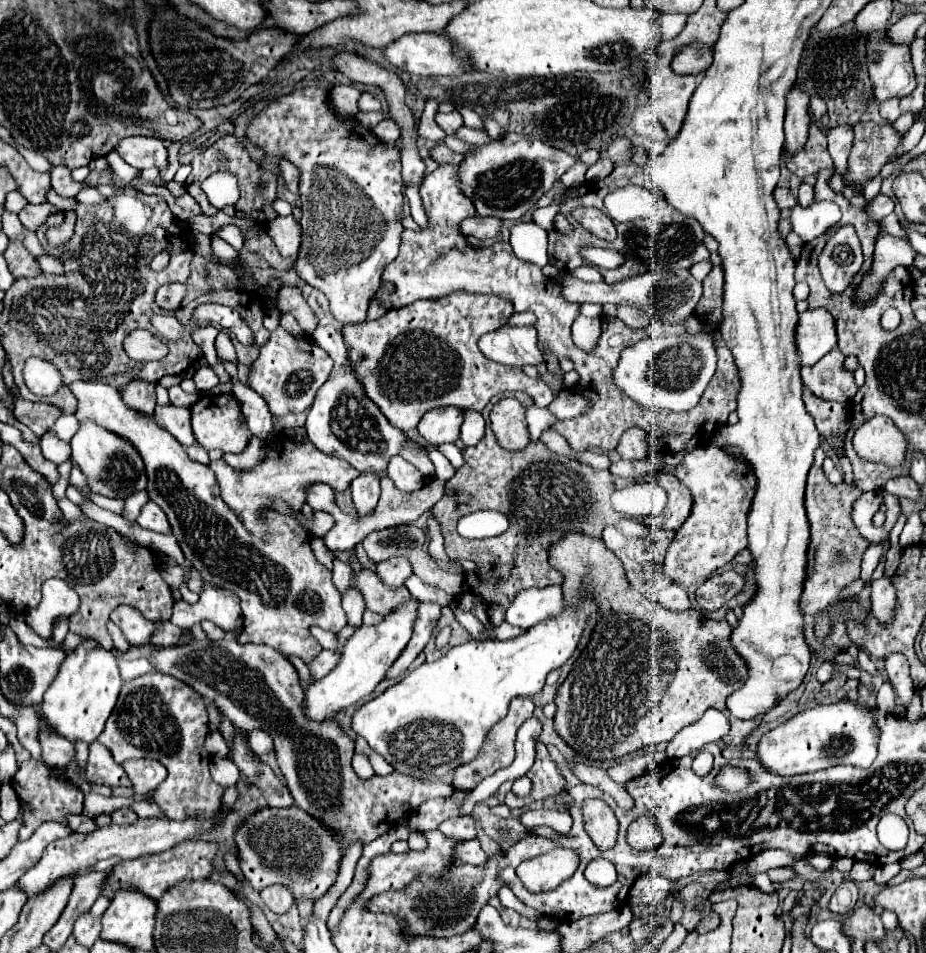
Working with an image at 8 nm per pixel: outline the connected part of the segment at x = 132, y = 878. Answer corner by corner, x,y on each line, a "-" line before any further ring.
186,842
182,846
176,846
174,850
166,850
162,854
150,854
150,856
142,856
136,860
124,860
118,866
114,866
114,870
108,874
106,886
104,886
104,896
112,898
114,890
118,890
120,886
126,888
136,888
142,890
144,894
148,894
154,900
160,900
160,896
170,890
172,886
176,886
176,882
186,882
186,880
204,880
210,878
210,874
214,872
212,864
214,858
218,854
218,844
216,842

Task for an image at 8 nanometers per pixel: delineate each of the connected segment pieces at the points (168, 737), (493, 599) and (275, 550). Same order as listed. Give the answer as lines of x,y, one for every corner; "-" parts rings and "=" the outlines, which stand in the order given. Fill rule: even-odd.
160,672
144,674
126,682
122,686
118,706
114,708
114,714
110,714
98,742
112,752
114,760
120,765
133,758
156,758
165,766
168,775
150,796
136,793
131,797
105,797
93,792
86,794
83,814
94,819
98,814
110,815
118,808
131,808
134,802
139,801
157,804
168,818
174,820
182,820
190,814
214,814
214,810
222,804
224,788
210,776
210,754
204,746
206,734
206,706
200,694
194,694
190,686
=
490,422
486,424
486,436
476,446
466,446
462,454
466,458
466,466
462,466
458,474
446,484
446,496
432,508
432,514
440,524
448,556
452,556
454,560
474,560
478,564
474,572
468,572
464,576
466,586
462,586
458,604
462,604
462,610
470,610
484,626
498,626
504,620
506,608
510,606
510,602
520,590
562,584
562,574
548,564
548,554
546,554
548,546
560,538
560,526
556,518
564,518
564,532
584,530
584,534
590,534
590,536
600,536
606,526
616,524
622,518
610,504
610,496
616,490
614,476
608,470
594,470
576,460
570,460
568,456
552,454
542,442
530,442
520,452
508,452
494,438
-
476,510
502,512
508,518
512,518
514,524
510,526
508,532
494,538
484,538
484,540
462,538
456,532
456,524
464,514
470,514
-
496,576
502,578
502,584
494,584
=
72,382
70,390
78,400
78,410
76,410
78,420
94,418
94,422
98,422
100,426
106,426
108,430
122,434
122,438
138,446
138,452
146,462
146,474
148,474
146,492
150,500
154,500
168,516
174,538
182,546
186,560
190,558
192,566
200,572
202,580
220,588
228,588
238,594
238,598
242,600
242,614
244,614
244,628
238,636
238,642
264,644
278,650
284,656
298,656
304,660
304,664
310,664
312,658
322,652
322,646
310,636
308,626
320,626
324,630
342,630
346,626
346,616
340,606
342,596
330,582
332,572
316,562
304,526
300,526
300,522
290,516
280,516
278,512
264,510
260,518
266,522
266,528
272,528
272,532
268,532
266,538
258,538
250,534
242,524
242,520
220,498
214,472
208,466
190,460
184,448
178,444
178,440
170,436
166,430
158,428
150,416
138,414
130,406
126,406
126,402
122,400
120,392
114,386
106,382

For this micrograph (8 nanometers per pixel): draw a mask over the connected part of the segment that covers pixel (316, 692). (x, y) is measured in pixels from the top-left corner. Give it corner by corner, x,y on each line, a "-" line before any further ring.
410,598
408,602
400,604
390,614
386,614
380,624
360,626
348,638
348,642
344,644
342,658
340,658
338,666
328,676
324,676
322,680
316,680
312,686
306,688
306,708
308,708
306,714
308,714
308,718
324,720
324,718
348,708
350,704
354,704
354,702
358,702
374,692
374,688
386,678
386,674
388,674
390,666
394,664
394,660
398,658
398,654
410,642
412,628
414,628
414,622
418,618
418,606
420,606
420,600

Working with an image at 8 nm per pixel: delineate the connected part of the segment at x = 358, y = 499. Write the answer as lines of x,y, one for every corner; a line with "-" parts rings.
360,474
358,478
352,480
350,484
350,492
352,492
352,502
358,514
368,514
376,502
378,502
378,494
380,494
380,476
376,474

